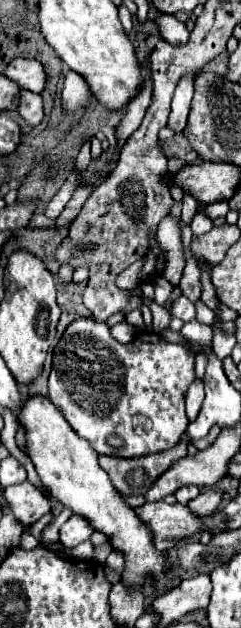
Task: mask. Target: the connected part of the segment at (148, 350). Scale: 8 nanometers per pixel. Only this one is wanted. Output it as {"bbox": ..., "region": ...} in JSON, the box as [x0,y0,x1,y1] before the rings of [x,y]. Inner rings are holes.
{"bbox":[48,317,203,457],"region":[[[78,317],[66,327],[60,343],[54,347],[48,397],[62,407],[72,429],[80,437],[88,439],[98,453],[116,457],[144,457],[160,453],[174,447],[184,433],[184,427],[188,427],[184,397],[190,383],[196,379],[195,355],[203,352],[194,341],[168,343],[153,331],[142,331],[133,341],[122,345],[112,337],[106,323],[98,323],[94,317]]]}

